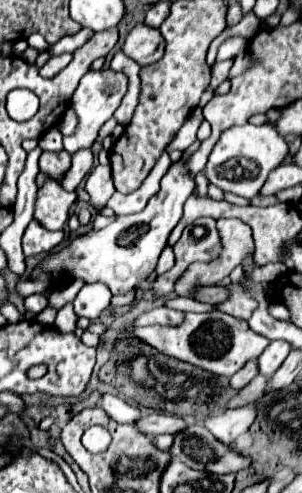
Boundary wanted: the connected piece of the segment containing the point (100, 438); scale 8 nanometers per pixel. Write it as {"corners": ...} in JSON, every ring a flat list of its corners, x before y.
{"corners":[[95,425,83,433,81,442,89,452,99,453,107,449,111,435,105,428]]}

